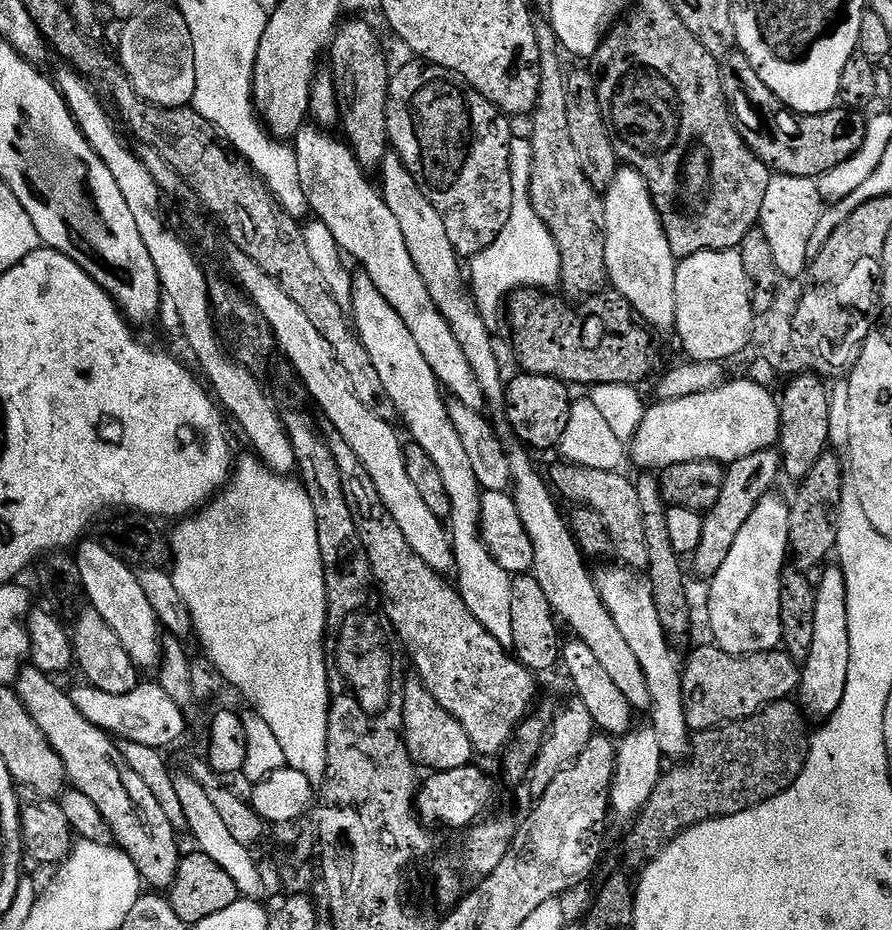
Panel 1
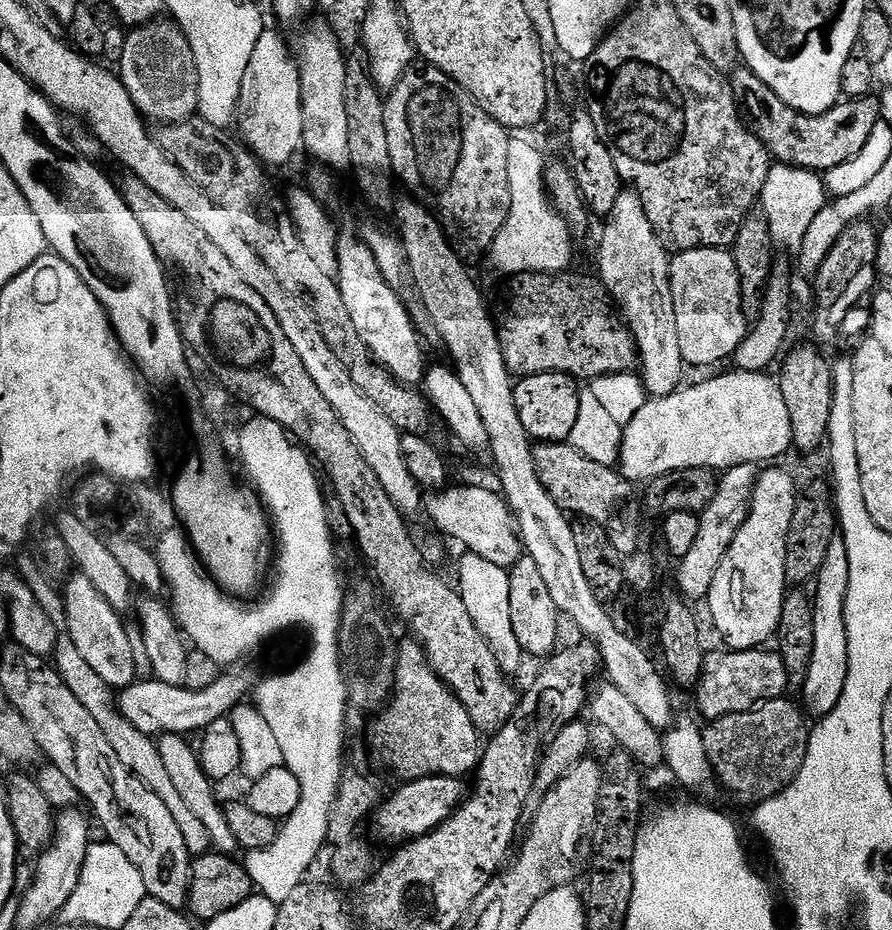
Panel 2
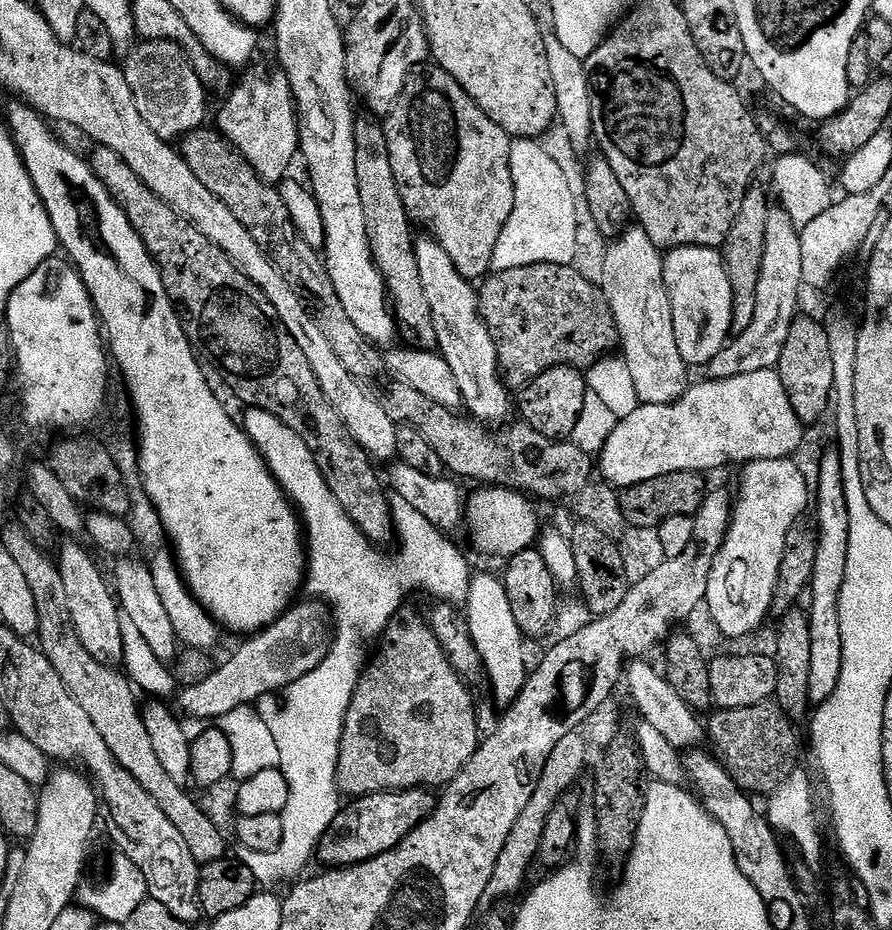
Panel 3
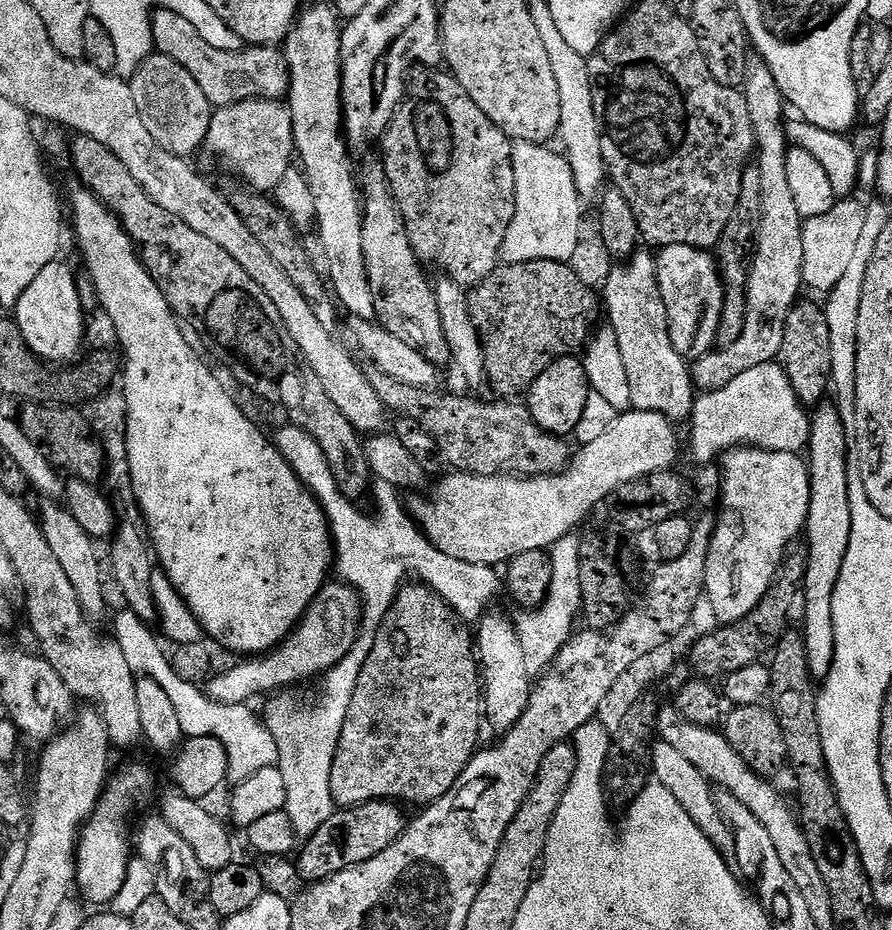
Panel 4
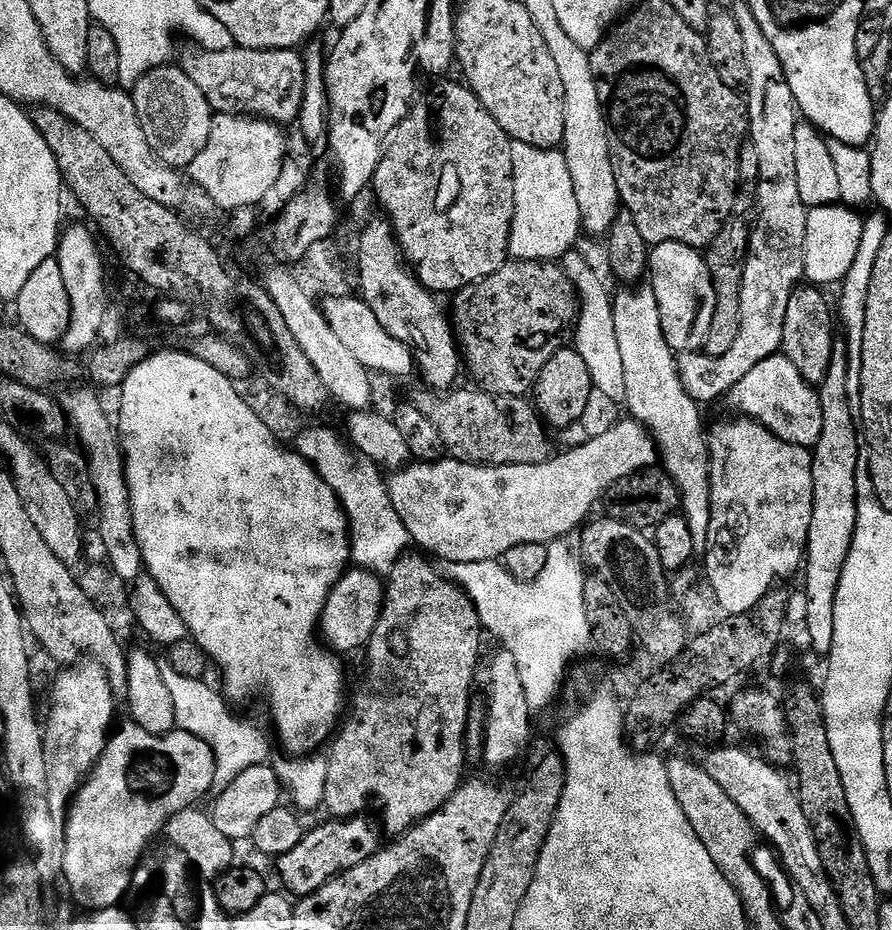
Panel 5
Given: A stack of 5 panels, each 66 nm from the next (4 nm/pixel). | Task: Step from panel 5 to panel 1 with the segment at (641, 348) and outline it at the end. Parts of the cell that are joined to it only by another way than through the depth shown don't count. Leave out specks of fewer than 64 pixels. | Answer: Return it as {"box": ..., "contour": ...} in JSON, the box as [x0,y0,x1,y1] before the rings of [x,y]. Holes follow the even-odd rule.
{"box":[603,167,678,333],"contour":[[[621,167],[603,198],[607,283],[632,304],[633,312],[649,329],[671,333],[676,326],[674,282],[678,258],[670,250],[662,213],[654,206],[647,182],[633,168]]]}

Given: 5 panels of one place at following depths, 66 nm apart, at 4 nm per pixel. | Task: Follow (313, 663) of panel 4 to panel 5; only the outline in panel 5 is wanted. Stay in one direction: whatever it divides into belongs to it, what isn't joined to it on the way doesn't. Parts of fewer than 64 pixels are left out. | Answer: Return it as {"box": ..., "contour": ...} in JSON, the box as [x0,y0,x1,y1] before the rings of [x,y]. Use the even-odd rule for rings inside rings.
{"box":[320,568,386,654],"contour":[[[352,568],[332,587],[320,616],[320,634],[329,649],[345,654],[363,649],[368,644],[377,628],[385,602],[386,588],[380,580],[381,577],[375,572]]]}

